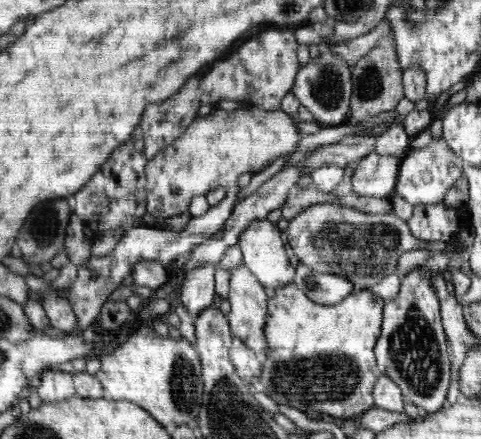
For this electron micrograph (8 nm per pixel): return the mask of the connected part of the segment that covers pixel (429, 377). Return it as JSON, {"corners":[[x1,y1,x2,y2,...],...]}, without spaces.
{"corners":[[437,254,400,282,399,294,383,304,382,326,375,342,377,364,399,386,402,399,413,402,422,412,434,413,447,405,452,367,433,276,447,271,449,262,450,256]]}

